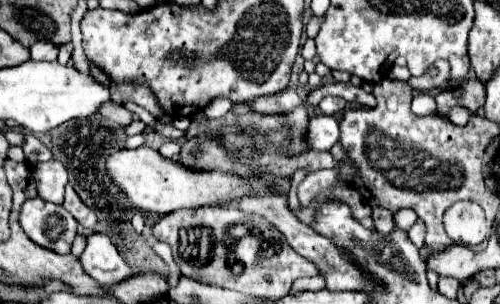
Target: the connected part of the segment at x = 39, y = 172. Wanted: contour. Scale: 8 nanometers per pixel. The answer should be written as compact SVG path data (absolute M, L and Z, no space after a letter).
M52 159L46 163L34 163L32 177L36 177L36 189L40 199L52 201L56 205L64 201L64 185L68 181L68 171L60 161Z

